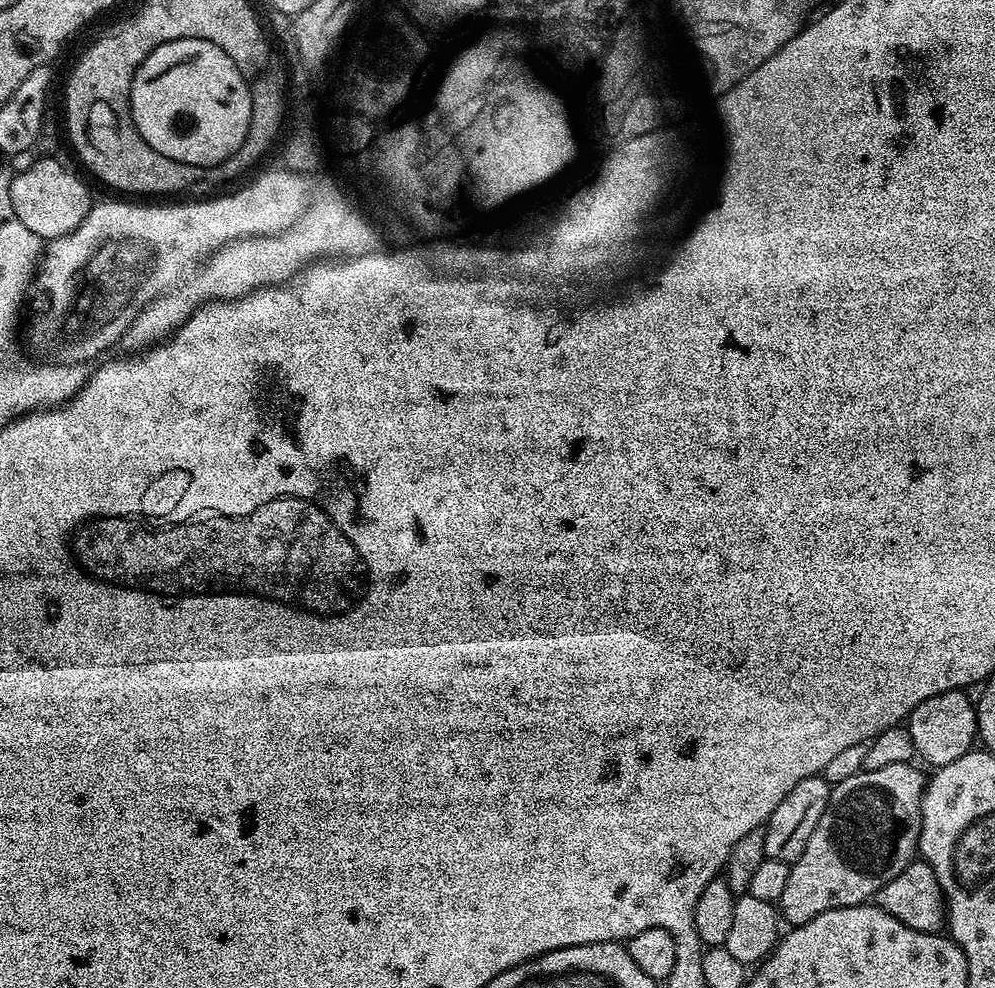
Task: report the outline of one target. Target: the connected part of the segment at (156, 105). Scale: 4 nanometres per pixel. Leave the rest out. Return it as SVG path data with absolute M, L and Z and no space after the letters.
M178 38L170 42L162 42L140 63L132 79L132 89L128 95L128 106L132 110L132 121L138 130L138 134L142 134L145 142L154 150L158 150L158 154L166 154L166 158L174 158L178 162L186 162L199 168L209 169L221 164L224 160L228 160L242 146L242 142L246 138L246 130L250 126L252 94L245 73L240 72L238 66L234 66L234 62L230 62L230 58L226 58L226 50L218 50L218 46L214 46L214 42L206 42L202 38Z

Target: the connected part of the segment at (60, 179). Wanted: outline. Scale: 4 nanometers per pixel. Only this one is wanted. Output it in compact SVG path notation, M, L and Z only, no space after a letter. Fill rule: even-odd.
M36 158L28 170L15 173L8 182L10 202L14 206L14 214L18 214L18 222L23 222L26 230L34 230L34 234L38 234L44 242L70 234L70 230L86 218L94 203L87 186L58 160Z

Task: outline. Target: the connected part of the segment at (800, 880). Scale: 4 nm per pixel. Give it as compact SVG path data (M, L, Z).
M910 763L885 766L883 770L870 770L869 772L861 770L858 774L846 778L846 782L835 784L822 818L818 818L818 826L814 826L814 834L810 834L810 842L806 842L806 850L802 850L799 858L790 865L790 878L786 881L786 887L782 889L782 898L778 901L779 915L784 920L788 919L789 925L795 926L810 922L810 918L818 918L818 914L822 914L826 910L838 910L846 906L869 903L875 897L876 892L882 890L882 886L886 886L886 882L890 882L890 878L898 878L898 874L902 874L902 870L906 870L906 866L912 863L920 843L920 807L926 783L925 773L920 773L916 767L915 763Z

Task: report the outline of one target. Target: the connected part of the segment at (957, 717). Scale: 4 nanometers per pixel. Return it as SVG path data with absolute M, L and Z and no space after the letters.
M967 691L943 692L934 694L934 698L926 698L909 714L906 726L910 730L910 738L914 738L914 750L919 759L932 764L933 769L946 766L962 754L973 751L978 740L976 731L976 705L970 702Z

